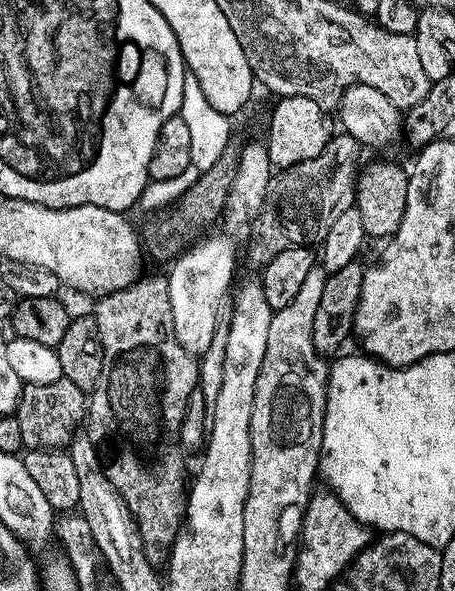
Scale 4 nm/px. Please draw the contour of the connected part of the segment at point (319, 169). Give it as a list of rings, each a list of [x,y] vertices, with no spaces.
[[[345,133],[335,134],[320,149],[317,157],[312,157],[308,161],[300,161],[291,167],[283,167],[271,178],[266,186],[266,196],[260,209],[257,220],[252,228],[252,238],[249,240],[246,255],[250,258],[250,263],[255,269],[266,266],[268,261],[277,251],[284,247],[309,247],[321,244],[324,237],[328,237],[328,229],[344,213],[344,209],[355,206],[356,184],[360,174],[358,167],[358,150],[360,144],[358,140]]]

